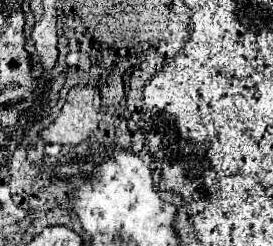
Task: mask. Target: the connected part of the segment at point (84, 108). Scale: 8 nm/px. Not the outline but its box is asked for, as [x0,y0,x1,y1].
[41,84,101,144]

